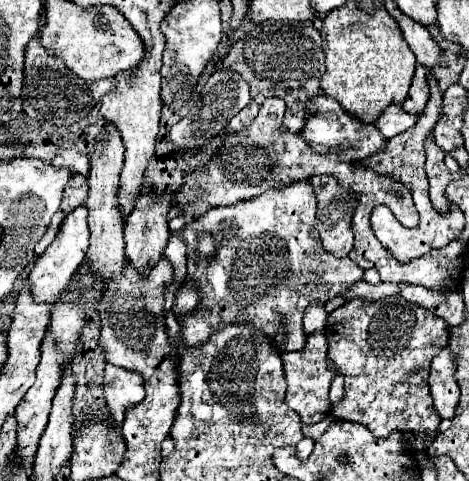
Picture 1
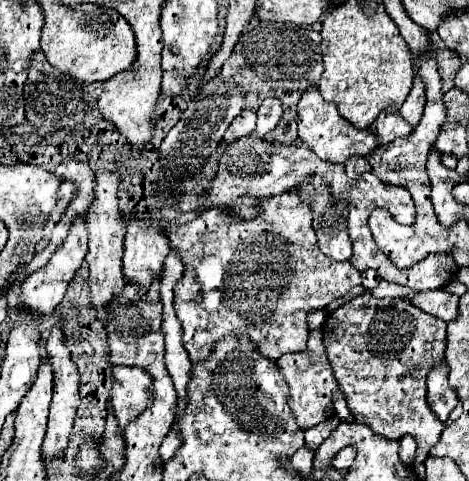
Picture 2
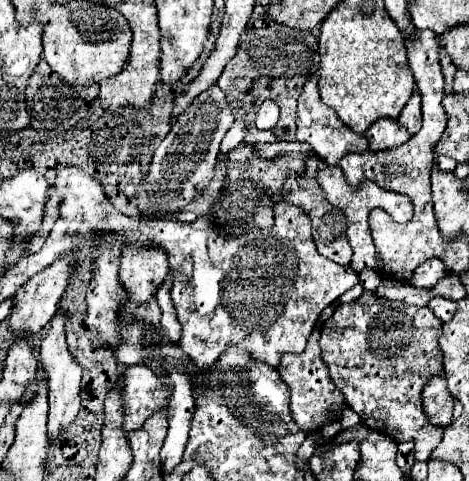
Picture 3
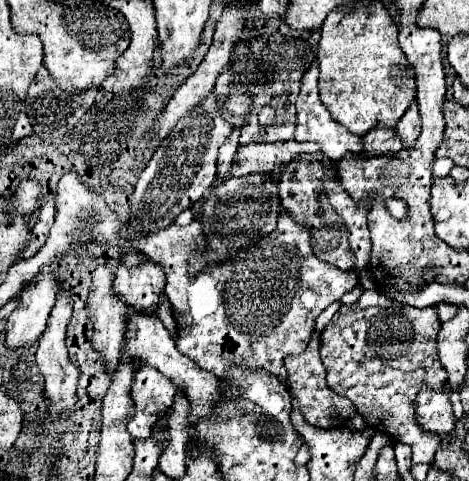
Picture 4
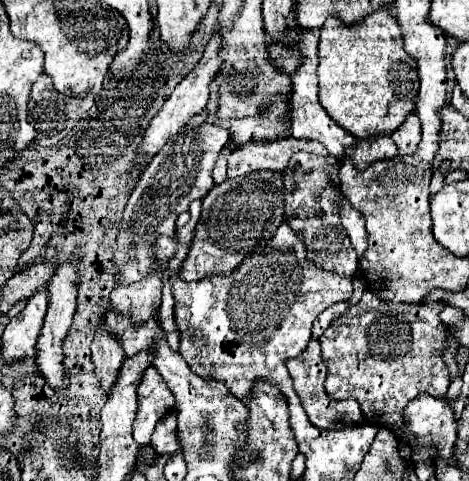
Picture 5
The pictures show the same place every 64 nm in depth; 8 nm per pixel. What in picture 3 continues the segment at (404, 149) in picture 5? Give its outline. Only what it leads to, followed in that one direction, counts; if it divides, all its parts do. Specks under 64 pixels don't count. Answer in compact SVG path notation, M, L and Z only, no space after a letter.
M414 90L408 104L402 108L402 112L398 116L398 122L410 134L416 134L420 130L420 124L422 124L422 96L420 96L418 90Z

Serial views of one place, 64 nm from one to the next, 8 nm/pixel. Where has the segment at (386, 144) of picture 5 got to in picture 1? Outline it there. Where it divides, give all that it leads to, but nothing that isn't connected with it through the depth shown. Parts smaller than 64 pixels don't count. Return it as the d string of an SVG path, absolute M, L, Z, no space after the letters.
M390 104L380 118L376 120L376 126L380 128L382 136L386 140L390 140L396 134L402 134L404 130L408 130L410 126L414 126L418 120L418 116L414 116L412 112L406 112L400 104Z

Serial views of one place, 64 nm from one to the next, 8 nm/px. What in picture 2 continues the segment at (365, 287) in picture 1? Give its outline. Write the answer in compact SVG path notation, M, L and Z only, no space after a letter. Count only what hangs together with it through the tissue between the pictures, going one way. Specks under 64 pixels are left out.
M384 280L376 288L364 290L364 292L374 296L374 298L404 298L404 300L410 300L416 294L414 290L408 290L400 284L390 284L390 282L384 282Z

